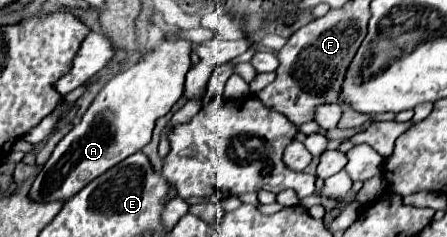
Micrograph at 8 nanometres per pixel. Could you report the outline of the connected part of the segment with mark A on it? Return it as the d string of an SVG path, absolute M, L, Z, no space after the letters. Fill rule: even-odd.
M161 42L139 64L119 72L97 94L81 122L55 146L51 158L37 174L29 198L33 202L67 202L91 180L139 152L151 140L155 120L165 116L183 94L185 74L191 68L191 42Z

